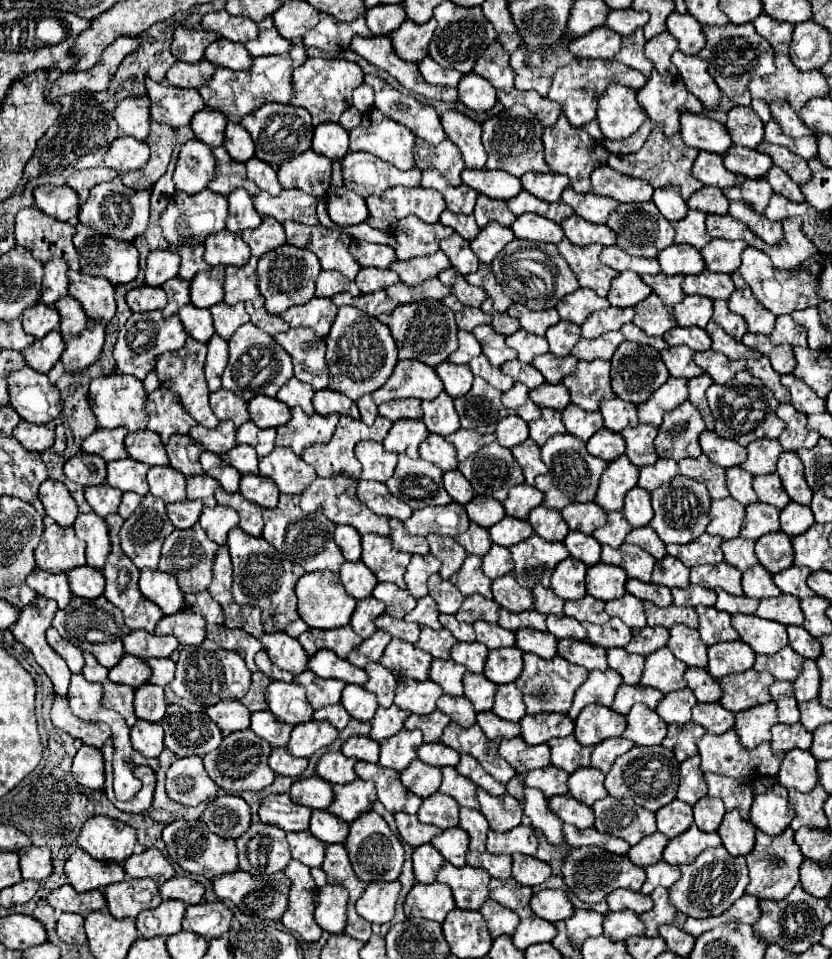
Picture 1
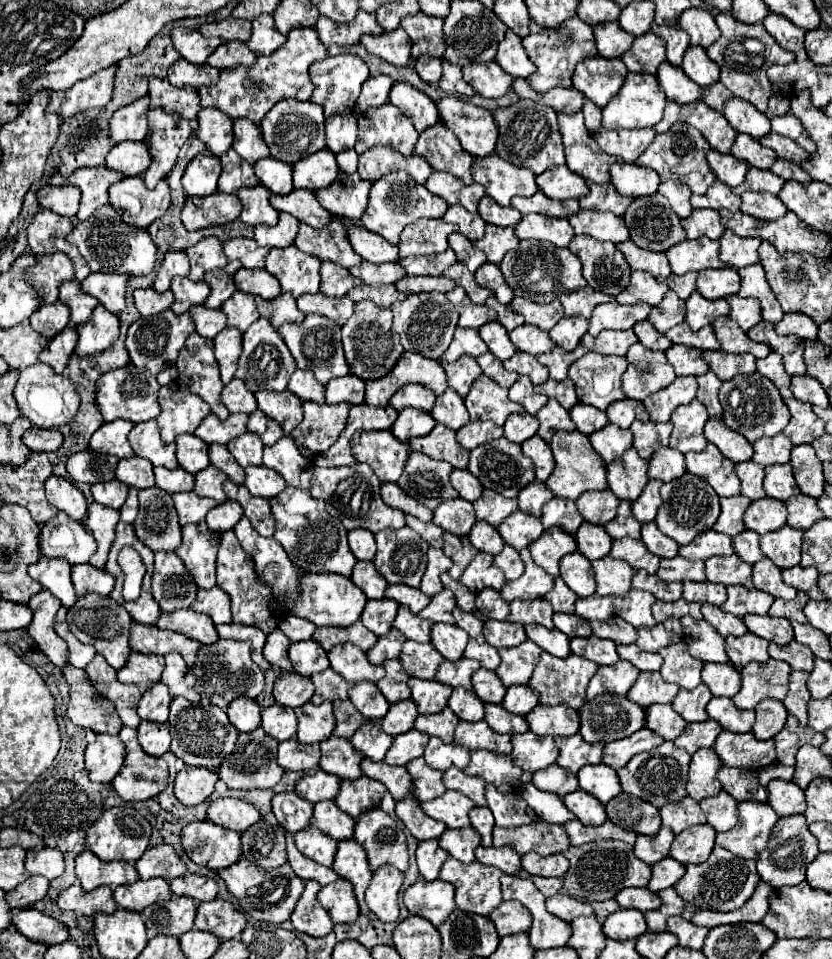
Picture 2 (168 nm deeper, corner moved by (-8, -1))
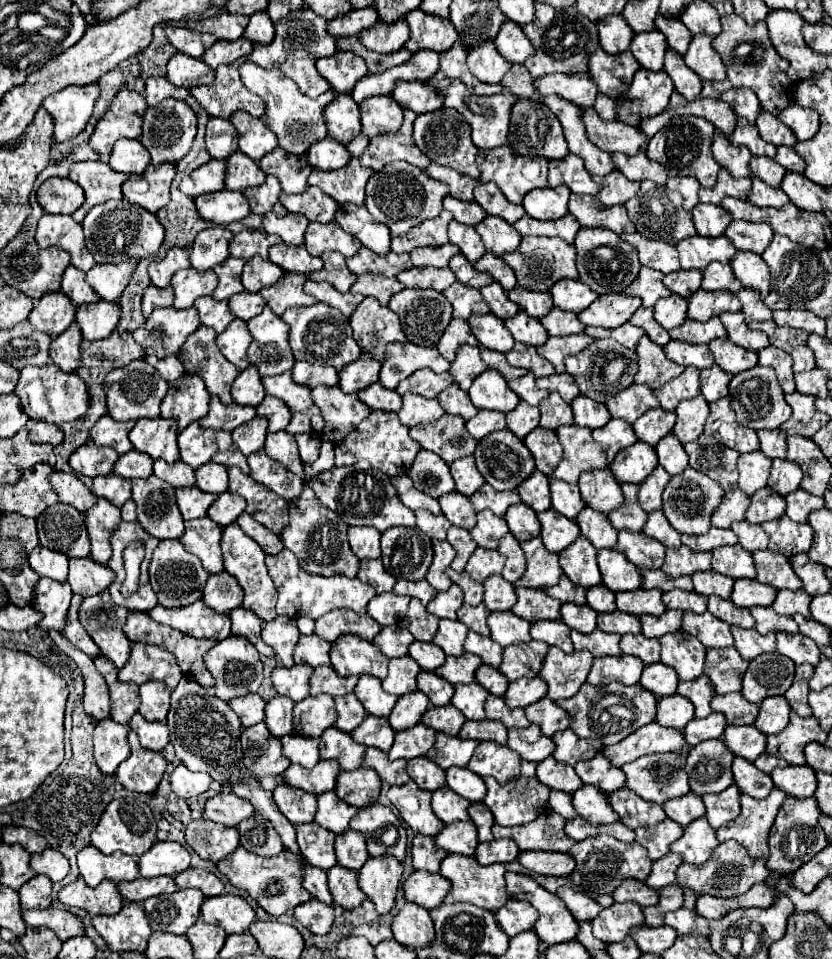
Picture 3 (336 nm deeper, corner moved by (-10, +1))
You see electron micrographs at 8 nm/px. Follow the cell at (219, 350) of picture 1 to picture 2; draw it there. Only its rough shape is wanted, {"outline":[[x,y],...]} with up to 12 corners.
{"outline":[[224,328],[214,338],[222,382],[234,378],[242,352],[238,328]]}

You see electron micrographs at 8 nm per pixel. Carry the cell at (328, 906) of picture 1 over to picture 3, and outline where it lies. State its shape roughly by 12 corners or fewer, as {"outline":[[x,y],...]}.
{"outline":[[344,866],[328,870],[334,904],[354,910],[366,900],[358,874]]}

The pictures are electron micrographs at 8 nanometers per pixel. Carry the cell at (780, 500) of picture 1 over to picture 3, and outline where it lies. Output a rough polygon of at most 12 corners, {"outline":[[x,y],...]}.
{"outline":[[772,460],[768,486],[780,496],[800,488],[800,466]]}

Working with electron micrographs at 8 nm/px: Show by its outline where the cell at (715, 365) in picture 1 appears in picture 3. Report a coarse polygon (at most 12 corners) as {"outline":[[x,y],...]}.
{"outline":[[728,338],[708,344],[714,362],[728,374],[758,364],[756,352]]}

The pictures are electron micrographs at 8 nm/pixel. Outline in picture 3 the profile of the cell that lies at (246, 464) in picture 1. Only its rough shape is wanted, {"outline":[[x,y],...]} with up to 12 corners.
{"outline":[[252,418],[232,432],[248,456],[264,446],[266,418]]}

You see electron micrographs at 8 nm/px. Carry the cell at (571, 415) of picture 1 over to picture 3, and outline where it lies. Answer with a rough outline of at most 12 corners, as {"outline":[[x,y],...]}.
{"outline":[[576,396],[570,406],[578,426],[602,428],[612,418],[604,404]]}

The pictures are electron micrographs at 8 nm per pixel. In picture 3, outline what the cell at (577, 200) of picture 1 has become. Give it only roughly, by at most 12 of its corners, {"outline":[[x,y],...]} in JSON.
{"outline":[[618,170],[596,180],[602,206],[628,202],[640,182],[626,180]]}

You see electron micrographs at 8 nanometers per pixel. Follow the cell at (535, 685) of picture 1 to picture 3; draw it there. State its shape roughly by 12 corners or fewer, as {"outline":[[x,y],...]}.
{"outline":[[550,648],[540,670],[548,698],[576,696],[592,668],[588,650]]}

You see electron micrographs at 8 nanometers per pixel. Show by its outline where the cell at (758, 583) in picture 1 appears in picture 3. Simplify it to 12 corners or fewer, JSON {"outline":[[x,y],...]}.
{"outline":[[758,550],[756,580],[776,590],[800,590],[784,554]]}

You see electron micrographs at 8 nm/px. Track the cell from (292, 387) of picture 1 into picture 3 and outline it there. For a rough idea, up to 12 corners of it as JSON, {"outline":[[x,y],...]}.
{"outline":[[296,362],[292,378],[310,390],[336,386],[338,372],[332,366]]}

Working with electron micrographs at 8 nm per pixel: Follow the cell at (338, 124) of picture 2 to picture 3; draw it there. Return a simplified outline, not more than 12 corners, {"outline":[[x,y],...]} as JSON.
{"outline":[[350,96],[324,110],[328,136],[344,146],[360,134],[360,110]]}

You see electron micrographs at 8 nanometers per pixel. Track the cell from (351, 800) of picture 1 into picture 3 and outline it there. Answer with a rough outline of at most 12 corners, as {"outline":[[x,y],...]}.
{"outline":[[358,768],[340,772],[336,794],[362,808],[380,796],[380,776]]}

